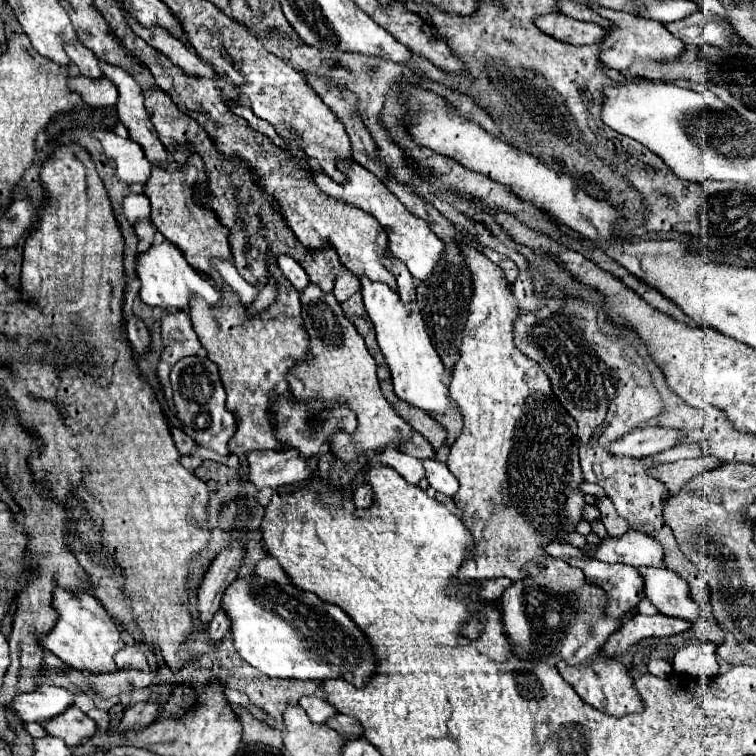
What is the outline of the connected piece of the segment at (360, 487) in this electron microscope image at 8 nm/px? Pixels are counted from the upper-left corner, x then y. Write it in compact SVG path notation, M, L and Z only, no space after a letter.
M355 483L353 503L357 509L365 509L365 503L373 503L373 489L367 483Z

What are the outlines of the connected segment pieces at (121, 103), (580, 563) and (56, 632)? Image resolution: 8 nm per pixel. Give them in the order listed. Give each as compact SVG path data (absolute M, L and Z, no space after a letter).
M99 61L99 67L105 79L109 79L119 91L117 117L127 127L129 137L143 147L145 157L151 163L167 163L167 149L159 141L157 131L149 121L149 115L143 105L143 93L137 81L133 81L133 77L121 67L115 67L107 61Z
M583 557L583 559L569 559L571 565L583 569L585 579L589 583L595 583L597 587L605 587L605 591L609 591L609 615L613 617L621 617L627 619L629 615L635 613L637 603L643 599L643 577L639 573L637 567L625 565L625 563L603 563L599 559L593 557Z
M55 589L55 603L59 611L57 627L41 639L43 647L51 653L55 653L63 663L67 663L71 669L83 671L83 673L115 673L117 665L113 661L113 655L125 647L125 641L115 625L115 621L107 615L103 605L87 591L73 595L65 589Z

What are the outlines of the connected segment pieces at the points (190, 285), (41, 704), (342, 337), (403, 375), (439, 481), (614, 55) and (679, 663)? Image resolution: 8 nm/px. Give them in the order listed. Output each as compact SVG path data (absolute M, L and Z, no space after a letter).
M163 241L161 245L153 245L149 251L139 253L137 277L141 281L139 295L141 295L143 303L147 303L151 307L183 311L189 307L191 297L195 297L195 295L201 297L209 307L215 307L221 301L221 293L213 287L213 283L203 279L195 269L191 269L191 265L185 261L181 251L177 251L177 247L173 247L173 243L169 243L169 241Z
M39 685L31 693L23 693L15 703L17 717L25 723L47 721L61 715L65 709L75 705L75 693L55 685Z
M307 285L305 291L301 293L301 305L303 305L303 319L305 319L305 329L311 335L311 353L313 353L313 361L303 361L297 363L297 367L293 367L293 371L289 373L287 381L291 385L293 397L301 403L309 403L311 399L321 399L323 403L327 403L327 407L335 407L335 405L345 405L347 409L351 409L357 417L357 429L353 433L341 431L337 429L329 443L329 451L341 459L345 465L351 463L361 463L361 473L367 471L369 463L365 459L365 451L371 449L387 449L387 447L401 447L405 445L411 435L413 435L413 427L401 419L393 407L385 401L381 389L379 389L379 381L377 381L377 363L375 359L369 355L361 335L357 333L357 329L353 327L353 323L349 323L349 319L345 319L339 301L335 299L333 293L325 295L321 293L321 289L317 285Z
M387 255L385 267L389 267L389 271L393 271L393 275L397 277L399 291L389 289L385 283L373 283L369 279L361 279L361 295L365 301L365 309L375 325L379 347L381 347L385 361L391 369L395 395L399 399L407 401L409 405L427 411L429 415L451 413L453 409L459 411L449 401L447 385L443 383L443 375L447 371L445 371L445 365L443 365L441 357L437 355L435 347L431 345L427 327L423 323L423 315L419 313L419 307L415 301L415 281L413 281L411 273L407 271L407 267L403 263L397 263L397 259L393 259L391 255Z
M433 459L421 461L421 463L427 471L427 481L431 483L431 487L453 499L453 495L457 495L457 491L459 491L459 481L453 477L453 473L447 469L447 465L441 461L433 461Z
M597 7L597 13L609 21L615 23L613 29L609 31L609 39L605 39L605 43L601 43L601 61L609 67L609 69L617 69L617 71L627 71L635 61L649 61L649 63L669 63L669 61L677 61L683 51L685 45L673 37L665 25L645 19L645 17L637 17L637 15L629 15L623 11L605 11Z
M703 641L697 645L685 645L675 653L672 667L675 673L695 675L703 679L712 679L720 674L718 664L709 664L709 659L715 659L715 649L719 643L715 641Z

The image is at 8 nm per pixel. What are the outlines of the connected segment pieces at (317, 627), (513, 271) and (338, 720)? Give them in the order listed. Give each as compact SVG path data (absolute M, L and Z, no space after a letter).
M257 575L237 579L225 591L223 609L231 617L231 633L237 653L255 669L269 677L299 679L299 681L329 681L343 679L355 687L365 687L377 667L377 659L367 635L355 625L355 621L337 605L319 599L315 593L303 591L295 585L279 585L265 581Z
M483 249L483 253L485 253L493 263L501 265L501 269L505 271L505 279L509 279L509 283L513 283L513 281L517 279L517 265L515 265L509 257L505 257L505 255L501 255L501 253L493 251L493 249Z
M335 715L327 721L327 725L339 733L351 733L351 735L363 735L363 727L357 719L353 717L347 717L347 715Z

